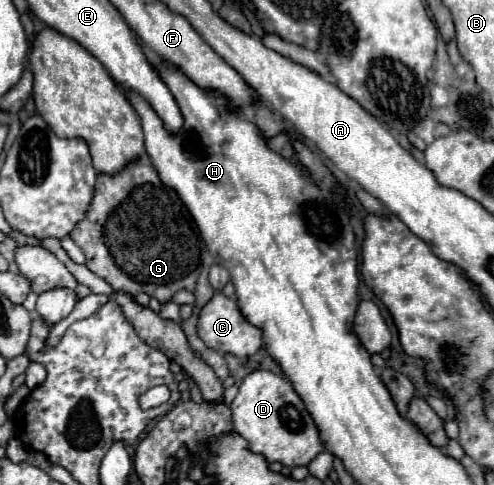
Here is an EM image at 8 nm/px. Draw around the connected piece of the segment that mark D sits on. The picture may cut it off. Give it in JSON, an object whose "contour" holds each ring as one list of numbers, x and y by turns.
{"contour":[[253,370,241,380,239,392,231,402,231,412,233,428,247,440,249,450,261,454,267,462,281,462,291,468,307,466,323,452,317,426,285,376,269,370]]}

